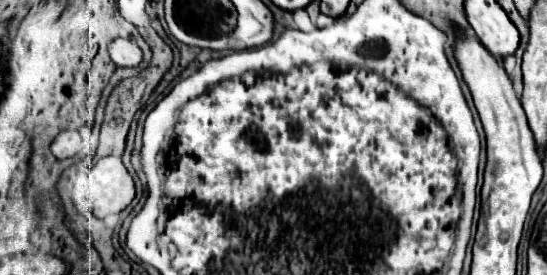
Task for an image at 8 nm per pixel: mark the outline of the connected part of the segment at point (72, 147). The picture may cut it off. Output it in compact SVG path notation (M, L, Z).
M62 130L54 138L54 142L50 144L50 150L60 160L78 154L78 150L80 150L80 134L76 130Z

